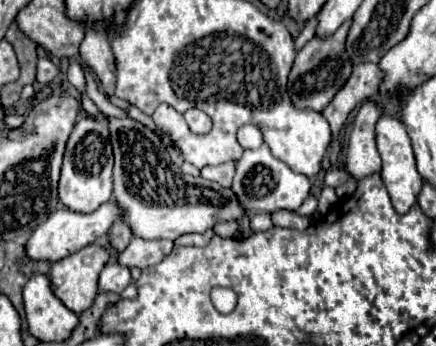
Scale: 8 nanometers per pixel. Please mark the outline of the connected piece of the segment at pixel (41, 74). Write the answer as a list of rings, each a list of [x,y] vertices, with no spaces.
[[[38,59],[38,69],[36,69],[36,81],[38,83],[50,83],[58,73],[58,67],[48,59]]]

